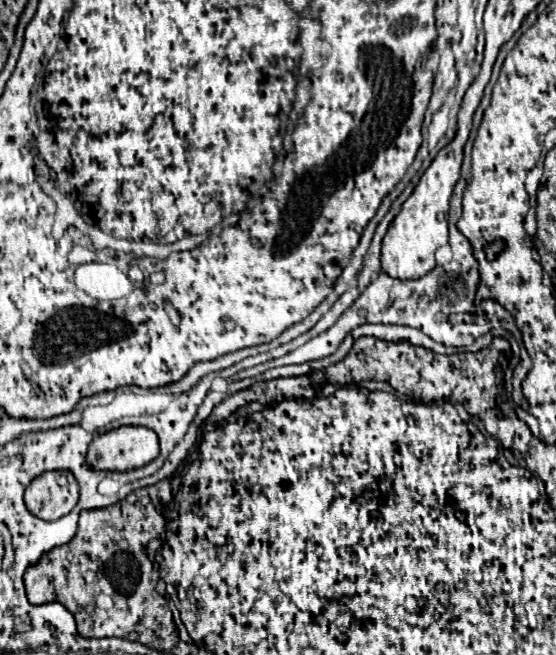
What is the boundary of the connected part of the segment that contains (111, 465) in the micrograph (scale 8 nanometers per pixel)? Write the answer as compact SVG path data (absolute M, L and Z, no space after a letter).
M118 427L92 439L86 463L96 471L132 471L160 453L158 437L148 427Z

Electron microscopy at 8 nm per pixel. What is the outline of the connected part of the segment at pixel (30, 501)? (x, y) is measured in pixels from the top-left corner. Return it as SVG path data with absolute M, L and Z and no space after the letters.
M48 471L36 477L24 491L28 511L44 521L68 515L78 503L78 483L68 471Z

